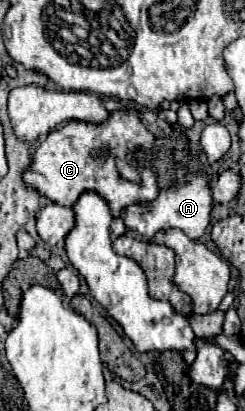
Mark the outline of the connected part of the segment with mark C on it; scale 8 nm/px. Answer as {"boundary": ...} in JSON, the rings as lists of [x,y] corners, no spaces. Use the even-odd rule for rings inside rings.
{"boundary":[[[112,112],[110,118],[104,122],[104,124],[86,124],[86,122],[70,122],[66,124],[64,128],[58,128],[58,130],[52,130],[48,134],[48,138],[38,146],[38,150],[34,152],[34,158],[30,162],[28,168],[24,168],[22,172],[22,180],[26,184],[28,190],[36,190],[40,196],[46,196],[48,200],[56,202],[56,204],[62,204],[62,206],[72,206],[80,192],[84,190],[94,190],[94,192],[100,192],[100,196],[104,196],[110,206],[112,206],[112,212],[114,212],[114,222],[112,222],[112,233],[114,236],[122,236],[125,233],[125,225],[120,220],[120,210],[126,208],[128,204],[132,202],[146,202],[146,200],[154,200],[156,198],[156,192],[158,192],[158,182],[156,182],[156,176],[152,172],[151,166],[133,158],[132,148],[136,146],[142,146],[142,148],[150,148],[154,142],[154,136],[142,126],[142,122],[138,120],[136,112],[130,112],[130,114],[122,114],[122,112]],[[106,156],[120,156],[120,158],[128,158],[131,156],[131,161],[138,166],[140,174],[142,174],[142,182],[140,184],[134,184],[134,182],[126,182],[126,180],[120,180],[118,172],[116,172],[116,164],[114,162],[106,162]]]}

